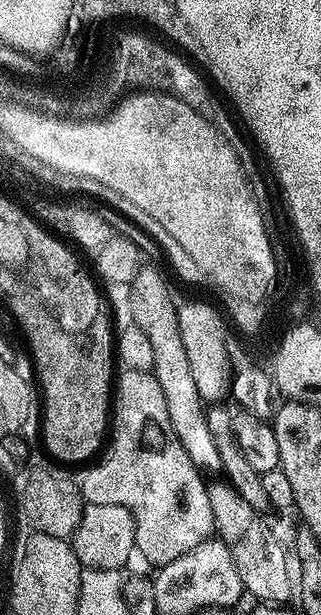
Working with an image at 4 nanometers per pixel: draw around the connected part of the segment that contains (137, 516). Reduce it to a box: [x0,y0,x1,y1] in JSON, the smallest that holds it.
[79,370,214,566]

